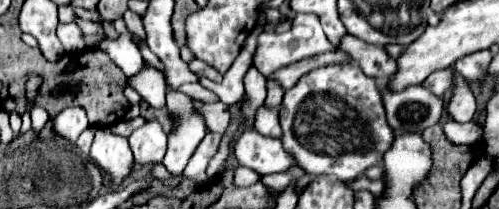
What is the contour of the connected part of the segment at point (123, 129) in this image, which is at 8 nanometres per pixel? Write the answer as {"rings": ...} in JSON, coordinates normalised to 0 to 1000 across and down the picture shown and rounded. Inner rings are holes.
{"rings":[[[283,555],[271,565],[271,574],[263,574],[263,584],[238,584],[238,593],[226,593],[226,603],[222,603],[222,632],[234,641],[234,651],[246,651],[246,660],[259,660],[263,632],[271,632],[271,612],[283,612],[287,584],[291,584],[291,574],[287,574]]]}

